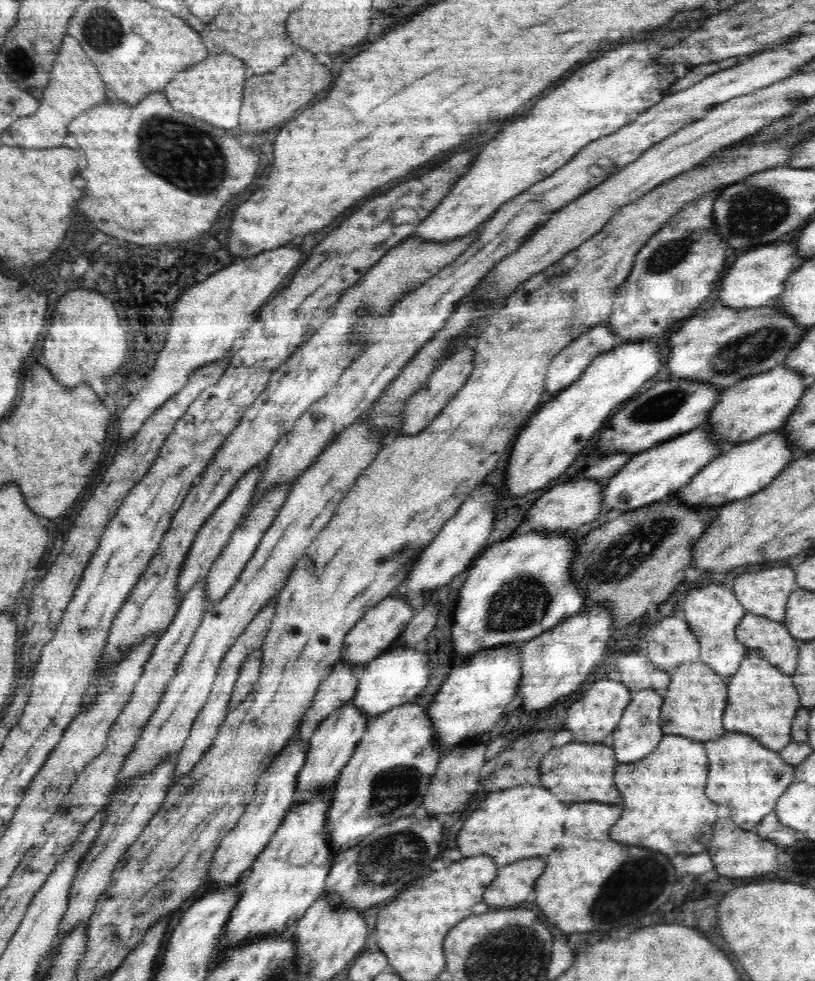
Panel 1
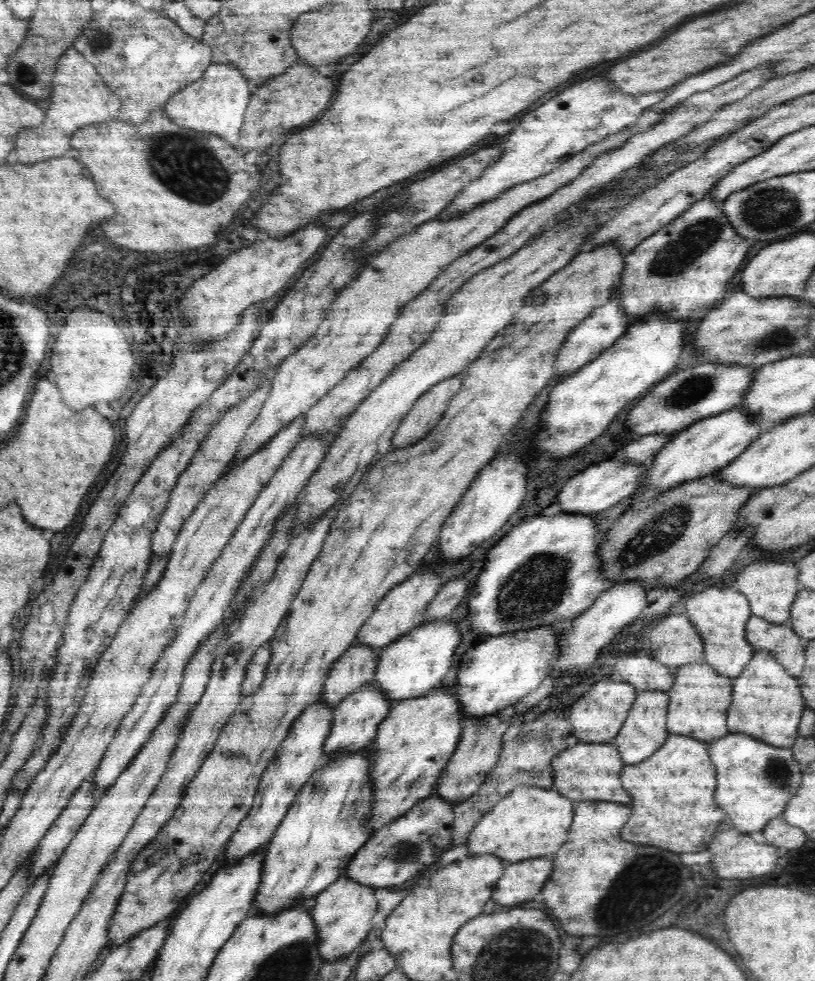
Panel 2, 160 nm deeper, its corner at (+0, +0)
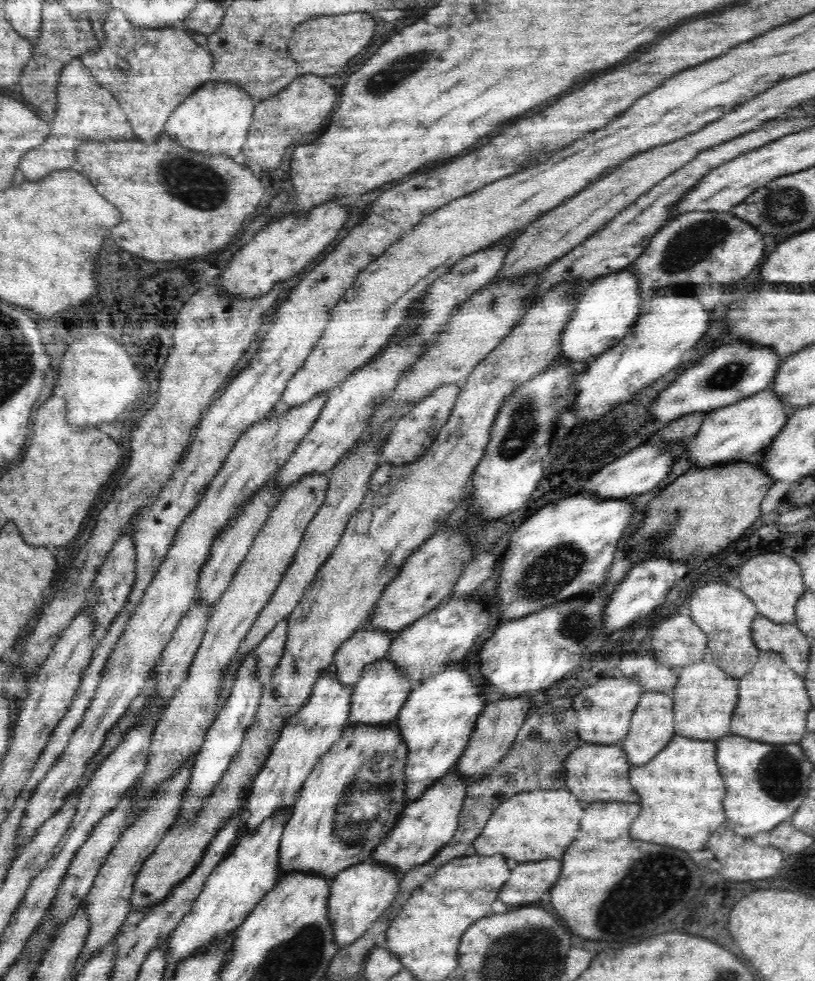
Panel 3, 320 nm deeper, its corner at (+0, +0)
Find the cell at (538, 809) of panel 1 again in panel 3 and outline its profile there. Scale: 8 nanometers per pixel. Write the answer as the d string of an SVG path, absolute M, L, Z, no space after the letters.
M536 789L534 792L520 792L500 804L472 844L476 854L482 856L504 854L506 858L514 858L518 862L544 858L562 860L564 850L576 840L574 832L580 828L582 812L584 808L566 790Z

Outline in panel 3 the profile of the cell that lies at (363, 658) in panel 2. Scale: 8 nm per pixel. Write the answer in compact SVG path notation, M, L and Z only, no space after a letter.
M368 626L352 634L338 647L333 660L338 681L353 688L368 665L387 657L394 635Z

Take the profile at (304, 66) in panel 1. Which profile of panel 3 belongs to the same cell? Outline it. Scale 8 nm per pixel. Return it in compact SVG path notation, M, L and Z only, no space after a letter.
M302 74L276 96L257 101L246 136L248 142L244 144L244 150L241 150L242 156L248 161L258 162L258 166L264 166L262 170L280 168L286 148L316 132L332 112L336 104L336 92L330 86L324 77Z

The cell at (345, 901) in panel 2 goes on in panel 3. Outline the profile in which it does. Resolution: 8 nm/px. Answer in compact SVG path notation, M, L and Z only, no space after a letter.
M356 864L331 879L328 896L328 919L338 948L358 940L372 923L392 904L400 886L401 874L386 864Z

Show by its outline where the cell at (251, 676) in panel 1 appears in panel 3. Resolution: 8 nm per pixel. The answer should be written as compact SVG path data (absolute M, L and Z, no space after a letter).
M288 618L278 622L264 640L254 649L256 655L256 668L260 683L270 683L278 662L284 654L288 638Z

